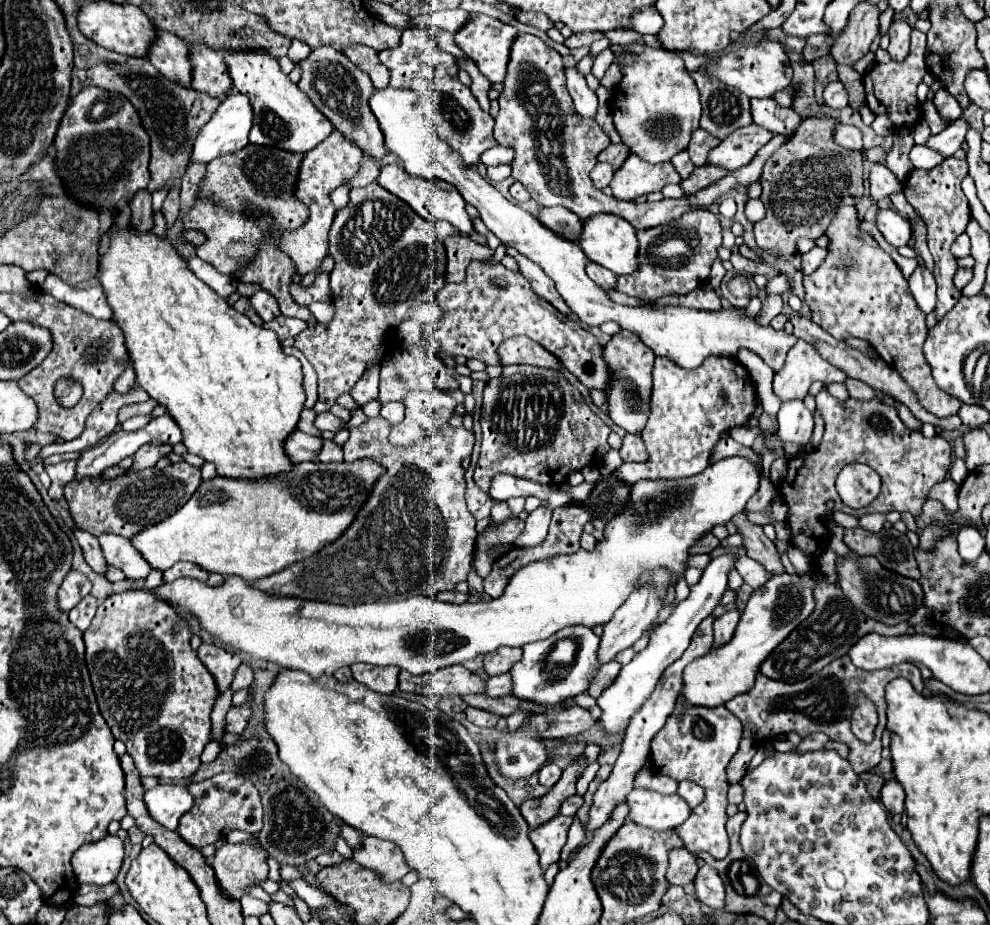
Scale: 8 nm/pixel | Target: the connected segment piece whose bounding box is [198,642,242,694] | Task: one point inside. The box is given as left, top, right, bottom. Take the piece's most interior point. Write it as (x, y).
(222, 663)

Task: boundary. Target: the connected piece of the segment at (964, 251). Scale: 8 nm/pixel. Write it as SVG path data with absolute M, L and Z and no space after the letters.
M962 234L960 238L956 238L956 242L952 244L950 250L952 250L954 256L960 256L960 258L970 255L970 238L968 238L968 234Z

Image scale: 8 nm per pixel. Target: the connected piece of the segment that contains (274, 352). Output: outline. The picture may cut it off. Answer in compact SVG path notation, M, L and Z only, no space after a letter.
M114 224L108 232L108 252L102 254L98 258L98 280L104 288L108 306L112 308L112 314L116 320L116 324L124 330L126 336L126 348L136 372L136 380L138 386L144 388L150 398L158 400L160 404L164 404L168 408L168 414L172 414L172 418L176 418L178 426L182 428L184 434L184 446L188 448L190 454L198 454L202 456L206 462L216 464L216 470L220 476L234 476L234 478L258 478L258 476L270 476L270 474L278 474L278 472L288 472L292 462L286 458L284 450L282 450L282 442L284 438L296 428L300 412L304 408L304 390L302 390L302 372L300 372L300 362L294 356L286 356L282 352L280 340L276 336L276 332L256 326L246 314L240 314L234 310L234 306L228 304L226 298L218 296L210 286L206 286L202 280L198 280L194 276L194 272L188 268L184 256L178 252L178 248L168 240L168 238L160 238L156 236L152 230L150 232L138 232L132 226L118 226Z

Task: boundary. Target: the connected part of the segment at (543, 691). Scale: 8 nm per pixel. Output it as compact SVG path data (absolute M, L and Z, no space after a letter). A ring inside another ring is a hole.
M570 626L570 628L564 628L564 630L556 632L556 634L552 634L546 640L524 644L522 646L522 650L524 650L522 658L508 672L510 678L512 678L512 692L510 694L516 696L516 698L520 698L520 700L528 700L528 702L542 704L542 706L566 706L566 704L570 704L574 700L574 696L578 696L578 694L582 694L582 692L588 690L594 674L600 668L598 646L600 646L600 638L588 626ZM564 638L570 638L570 640L576 642L576 646L578 646L576 660L574 660L574 666L572 666L572 670L570 670L570 674L566 678L552 678L544 670L544 662L546 662L546 656L550 654L550 650L554 648L554 644L558 640L564 640Z

